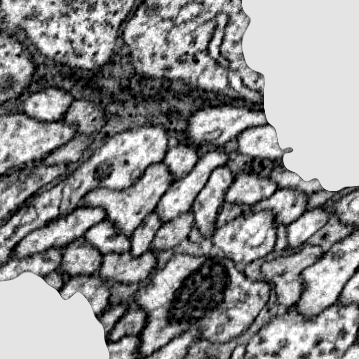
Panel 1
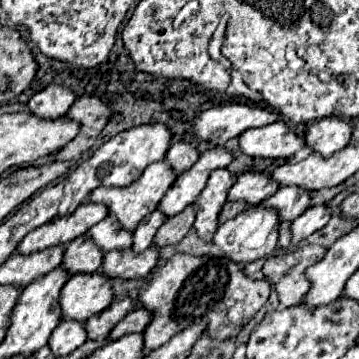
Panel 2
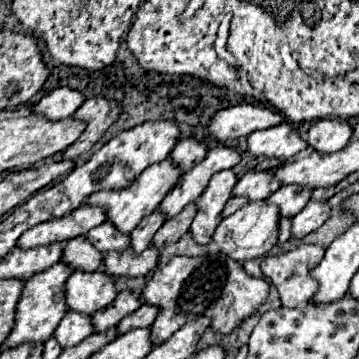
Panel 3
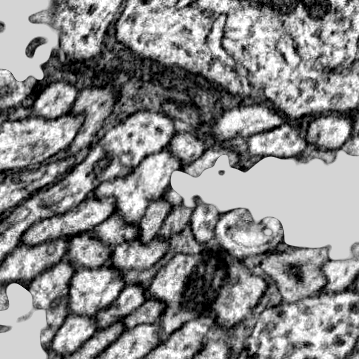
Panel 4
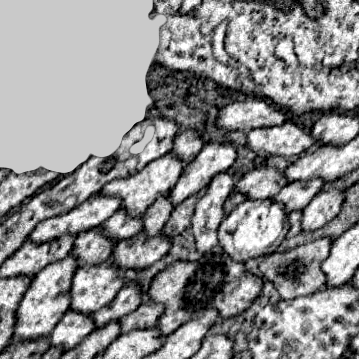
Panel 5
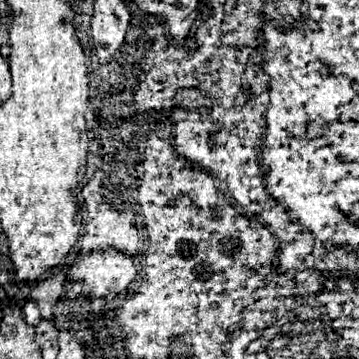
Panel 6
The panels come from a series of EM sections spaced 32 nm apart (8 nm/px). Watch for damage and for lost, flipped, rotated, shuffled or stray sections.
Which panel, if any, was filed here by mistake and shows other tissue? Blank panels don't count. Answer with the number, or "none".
6

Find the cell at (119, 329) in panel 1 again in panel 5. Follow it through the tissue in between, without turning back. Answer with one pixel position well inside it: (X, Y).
(147, 315)

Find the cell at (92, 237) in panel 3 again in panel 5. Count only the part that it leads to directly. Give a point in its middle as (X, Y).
(119, 226)

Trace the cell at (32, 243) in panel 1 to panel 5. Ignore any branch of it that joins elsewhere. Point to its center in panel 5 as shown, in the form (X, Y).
(99, 209)

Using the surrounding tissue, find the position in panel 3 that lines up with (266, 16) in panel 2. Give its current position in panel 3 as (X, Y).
(264, 15)

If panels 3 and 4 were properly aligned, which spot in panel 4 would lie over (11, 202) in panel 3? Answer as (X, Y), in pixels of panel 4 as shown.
(12, 201)

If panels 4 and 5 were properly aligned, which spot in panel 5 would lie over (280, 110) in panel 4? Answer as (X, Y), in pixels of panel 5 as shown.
(281, 108)

